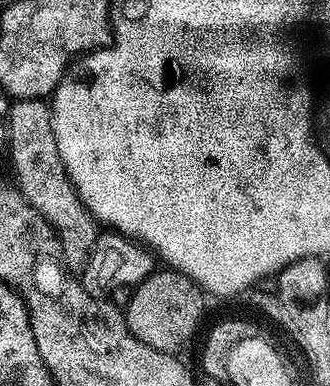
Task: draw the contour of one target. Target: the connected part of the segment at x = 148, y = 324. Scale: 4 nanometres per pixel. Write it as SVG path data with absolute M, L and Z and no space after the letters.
M155 270L143 282L139 282L131 294L131 302L123 305L125 321L139 338L151 350L180 353L181 347L192 338L201 324L201 315L205 312L206 293L191 278L172 270Z

